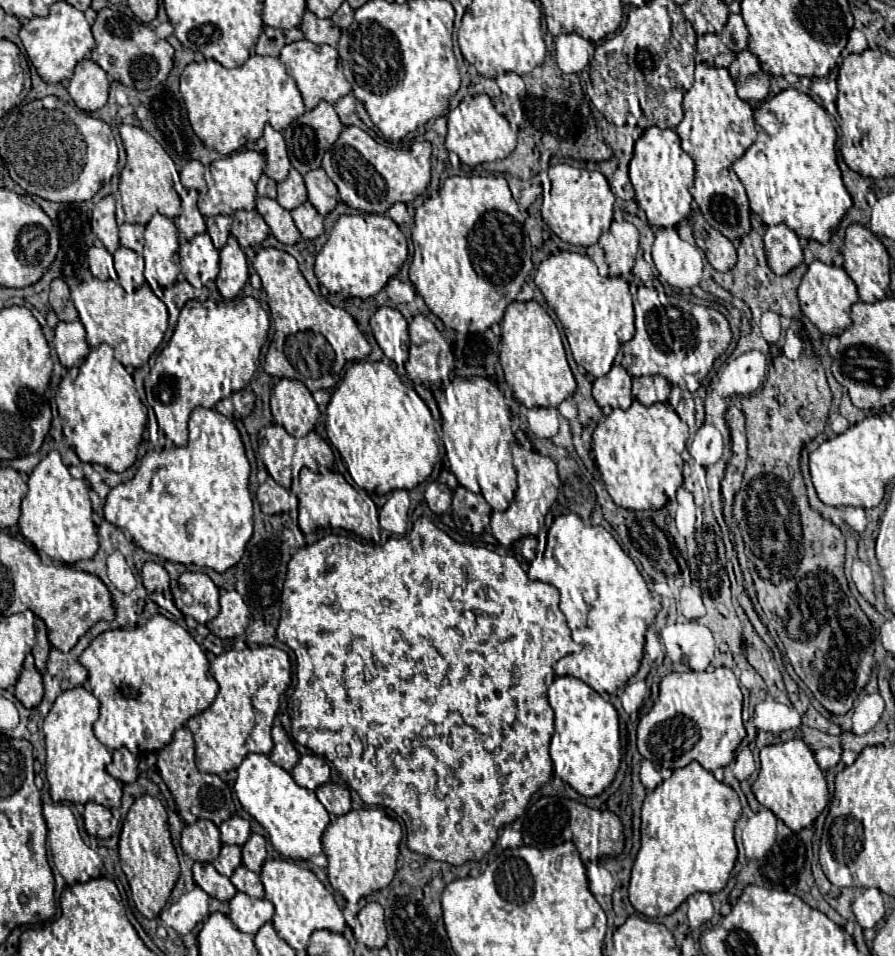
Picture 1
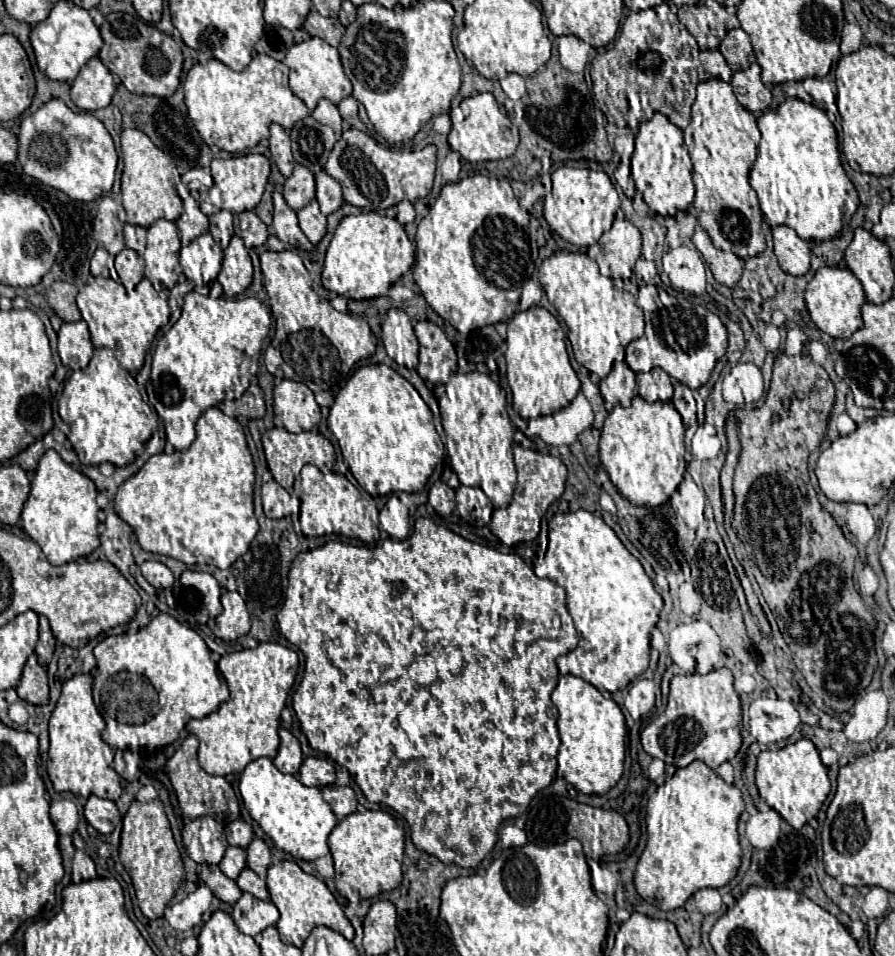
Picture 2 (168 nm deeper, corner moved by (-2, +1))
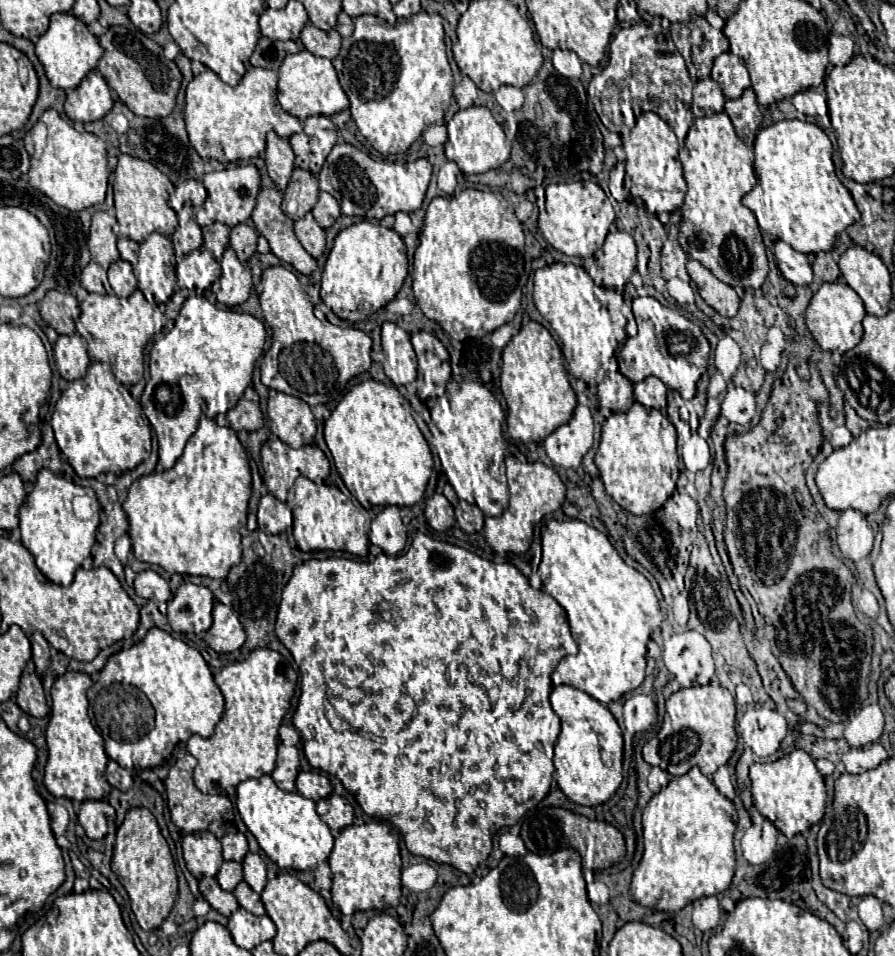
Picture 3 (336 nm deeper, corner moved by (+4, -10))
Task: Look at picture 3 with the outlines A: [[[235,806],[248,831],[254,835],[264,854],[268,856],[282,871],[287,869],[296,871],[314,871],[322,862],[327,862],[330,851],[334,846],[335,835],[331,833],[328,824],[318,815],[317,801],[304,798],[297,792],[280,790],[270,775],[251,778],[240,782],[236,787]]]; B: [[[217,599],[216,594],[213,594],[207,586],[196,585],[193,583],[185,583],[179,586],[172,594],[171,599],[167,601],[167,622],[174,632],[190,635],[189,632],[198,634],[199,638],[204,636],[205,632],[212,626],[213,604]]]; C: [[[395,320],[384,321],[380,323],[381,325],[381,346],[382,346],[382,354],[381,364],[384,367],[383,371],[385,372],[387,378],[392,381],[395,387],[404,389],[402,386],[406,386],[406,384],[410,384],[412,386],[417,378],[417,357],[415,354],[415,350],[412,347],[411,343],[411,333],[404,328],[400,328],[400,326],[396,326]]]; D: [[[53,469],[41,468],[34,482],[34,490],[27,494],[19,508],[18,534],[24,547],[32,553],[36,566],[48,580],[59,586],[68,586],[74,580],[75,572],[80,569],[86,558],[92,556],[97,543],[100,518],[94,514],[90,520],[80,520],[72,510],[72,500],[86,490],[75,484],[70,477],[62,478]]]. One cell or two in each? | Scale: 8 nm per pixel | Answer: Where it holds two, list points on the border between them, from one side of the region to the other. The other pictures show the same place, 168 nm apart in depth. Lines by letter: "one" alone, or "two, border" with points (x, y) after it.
A: one
B: one
C: one
D: one

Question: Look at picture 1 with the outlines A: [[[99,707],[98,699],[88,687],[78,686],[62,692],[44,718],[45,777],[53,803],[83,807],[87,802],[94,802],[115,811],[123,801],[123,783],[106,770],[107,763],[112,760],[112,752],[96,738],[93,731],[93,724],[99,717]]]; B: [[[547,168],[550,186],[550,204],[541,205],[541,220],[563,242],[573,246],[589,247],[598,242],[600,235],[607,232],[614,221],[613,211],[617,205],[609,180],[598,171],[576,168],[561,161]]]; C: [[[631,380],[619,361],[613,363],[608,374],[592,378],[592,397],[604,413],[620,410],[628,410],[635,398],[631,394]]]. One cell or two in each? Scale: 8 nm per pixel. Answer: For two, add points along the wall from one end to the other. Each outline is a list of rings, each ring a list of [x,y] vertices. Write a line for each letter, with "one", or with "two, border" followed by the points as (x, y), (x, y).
A: one
B: one
C: one

